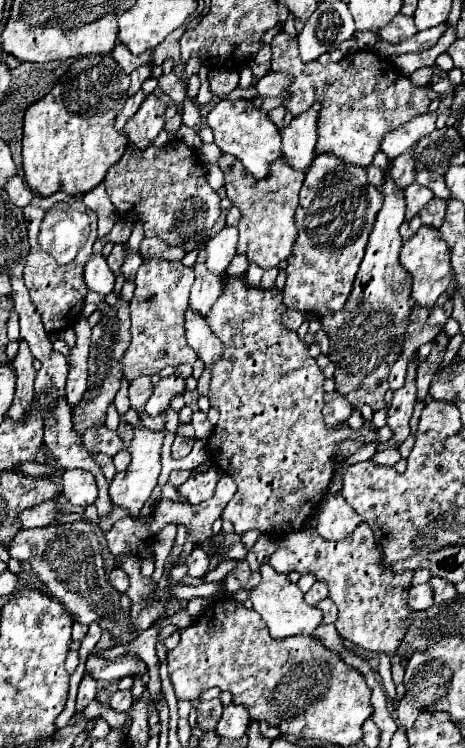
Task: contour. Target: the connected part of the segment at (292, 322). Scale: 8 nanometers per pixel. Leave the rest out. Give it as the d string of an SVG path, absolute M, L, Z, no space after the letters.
M286 309L284 315L282 315L282 323L290 331L296 331L304 323L304 319L306 319L306 315L302 311L296 311L296 309Z

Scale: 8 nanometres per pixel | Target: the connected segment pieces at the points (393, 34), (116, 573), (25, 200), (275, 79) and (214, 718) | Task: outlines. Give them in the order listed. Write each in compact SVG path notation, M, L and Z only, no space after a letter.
M396 15L396 19L392 19L392 23L388 23L388 27L382 27L378 31L378 37L388 43L400 43L404 39L410 39L416 33L418 33L418 29L412 23L412 17Z
M120 567L112 569L112 573L110 573L110 581L112 581L112 587L114 587L116 591L120 591L120 593L126 593L128 587L130 587L130 583L128 583L128 575L126 575Z
M12 177L8 183L6 183L6 193L10 197L10 201L16 205L16 207L26 207L34 193L24 185L24 181L20 177Z
M268 73L264 79L256 81L256 89L260 93L262 99L266 97L276 97L280 95L284 89L288 89L292 83L290 75L284 75L284 73Z
M212 699L212 701L200 701L198 707L196 707L196 713L198 713L198 727L202 731L214 731L216 729L216 723L222 715L222 703L220 699Z

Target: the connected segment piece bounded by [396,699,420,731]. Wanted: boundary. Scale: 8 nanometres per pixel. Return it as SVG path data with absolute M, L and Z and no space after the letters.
M400 699L400 703L398 703L398 709L396 709L396 719L398 719L398 725L402 727L402 729L410 729L412 725L414 725L414 721L416 721L416 717L418 717L418 709L414 709L414 707L410 707L404 699Z

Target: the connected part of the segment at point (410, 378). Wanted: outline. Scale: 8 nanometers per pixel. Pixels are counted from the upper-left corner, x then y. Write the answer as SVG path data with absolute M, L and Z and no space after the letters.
M410 359L408 371L406 371L406 385L394 393L390 409L388 409L388 427L394 431L392 439L396 439L398 445L410 435L408 421L412 417L414 403L416 403L416 369L418 369L418 365L420 365L418 359Z

